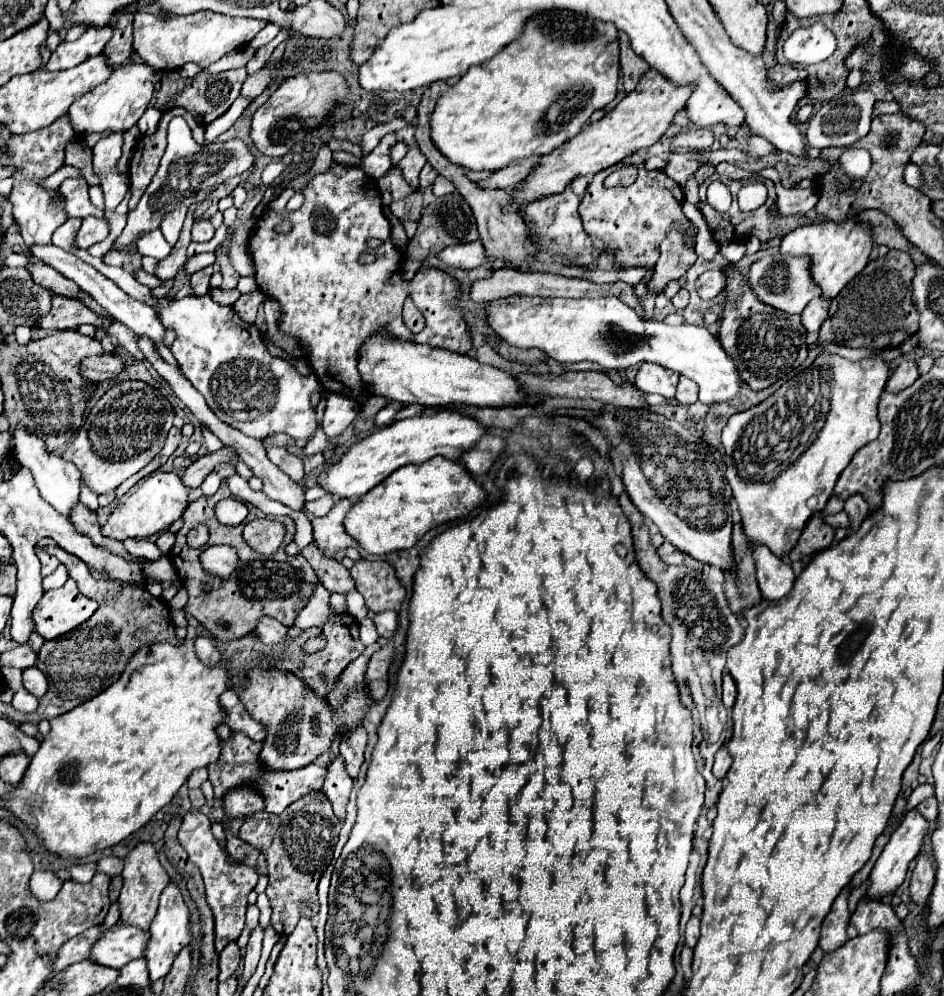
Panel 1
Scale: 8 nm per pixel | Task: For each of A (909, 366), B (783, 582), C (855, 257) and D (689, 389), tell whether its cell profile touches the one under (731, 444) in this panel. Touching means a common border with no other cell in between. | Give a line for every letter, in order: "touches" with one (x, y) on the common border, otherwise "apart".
A: touches (887, 380)
B: touches (769, 549)
C: apart
D: apart

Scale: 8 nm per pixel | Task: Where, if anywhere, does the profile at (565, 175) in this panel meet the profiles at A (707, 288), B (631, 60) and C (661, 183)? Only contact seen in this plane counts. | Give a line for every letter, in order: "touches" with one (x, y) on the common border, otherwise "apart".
A: apart
B: touches (637, 82)
C: touches (614, 164)

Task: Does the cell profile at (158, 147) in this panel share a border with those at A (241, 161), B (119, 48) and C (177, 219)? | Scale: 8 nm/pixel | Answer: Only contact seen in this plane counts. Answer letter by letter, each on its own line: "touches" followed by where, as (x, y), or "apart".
A: touches (188, 126)
B: apart
C: apart

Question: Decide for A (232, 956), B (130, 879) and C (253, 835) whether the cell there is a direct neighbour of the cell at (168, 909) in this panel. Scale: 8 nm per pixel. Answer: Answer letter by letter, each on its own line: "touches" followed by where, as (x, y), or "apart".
A: apart
B: touches (158, 905)
C: apart

